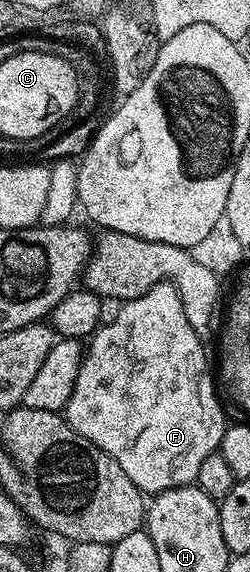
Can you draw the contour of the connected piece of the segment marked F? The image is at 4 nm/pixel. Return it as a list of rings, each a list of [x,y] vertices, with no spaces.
[[[170,282],[153,286],[145,294],[141,294],[141,298],[126,301],[120,308],[123,309],[112,320],[110,317],[106,323],[96,328],[95,333],[86,341],[83,360],[79,363],[79,373],[73,382],[73,394],[69,394],[65,409],[67,424],[73,426],[73,430],[77,430],[77,434],[89,438],[89,442],[93,442],[93,446],[97,446],[102,452],[109,454],[109,458],[113,458],[117,462],[117,466],[121,466],[121,470],[125,470],[125,474],[129,474],[131,481],[144,494],[158,494],[173,490],[175,487],[194,485],[198,478],[201,462],[205,461],[209,455],[219,451],[219,443],[229,423],[229,417],[223,413],[224,401],[217,391],[217,380],[213,375],[212,365],[211,368],[207,365],[207,352],[203,349],[202,342],[199,341],[202,340],[200,333],[195,332],[193,326],[189,326],[189,318],[185,314],[185,306],[181,302],[179,291]]]

